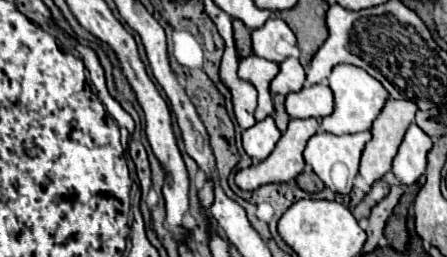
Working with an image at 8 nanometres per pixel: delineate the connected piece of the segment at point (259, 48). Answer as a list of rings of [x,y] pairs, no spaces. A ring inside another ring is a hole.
[[[270,16],[266,20],[264,26],[260,26],[258,30],[250,32],[252,36],[252,50],[256,56],[272,60],[272,62],[282,62],[284,54],[280,52],[280,44],[290,44],[296,46],[296,36],[294,32],[288,28],[288,24],[278,18],[278,16]]]

